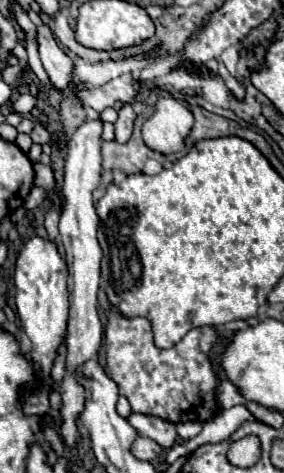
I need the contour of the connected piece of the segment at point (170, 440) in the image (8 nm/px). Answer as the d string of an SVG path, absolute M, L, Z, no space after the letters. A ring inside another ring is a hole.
M132 413L128 417L128 423L142 435L154 439L162 449L170 449L176 443L176 427L160 417L152 415L142 415L142 413Z

